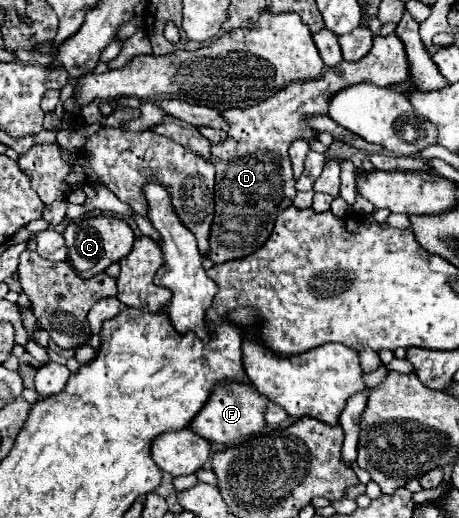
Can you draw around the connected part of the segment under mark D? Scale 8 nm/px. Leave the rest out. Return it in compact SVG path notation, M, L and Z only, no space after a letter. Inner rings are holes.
M396 34L390 36L374 36L374 46L372 50L360 60L360 62L346 62L342 60L338 66L328 68L320 78L316 80L308 80L308 82L298 82L298 84L290 84L288 88L276 92L274 96L270 96L268 100L250 106L250 108L230 108L222 112L224 122L228 124L228 132L226 132L226 140L212 144L210 148L210 156L212 156L212 164L216 168L216 216L214 216L214 226L210 232L210 254L208 258L214 264L224 264L230 260L238 260L244 256L254 254L258 248L264 246L264 242L270 238L276 216L286 210L288 206L292 206L292 200L296 196L296 180L292 176L292 164L290 164L290 156L288 156L288 148L294 140L314 140L318 138L318 134L308 126L308 118L310 116L318 116L318 114L328 114L328 102L334 94L338 94L340 90L360 84L360 82L370 82L374 86L386 88L386 86L394 86L400 82L408 80L408 68L406 68L406 54L402 48L402 42L398 40ZM222 210L246 210L246 218L222 218Z

